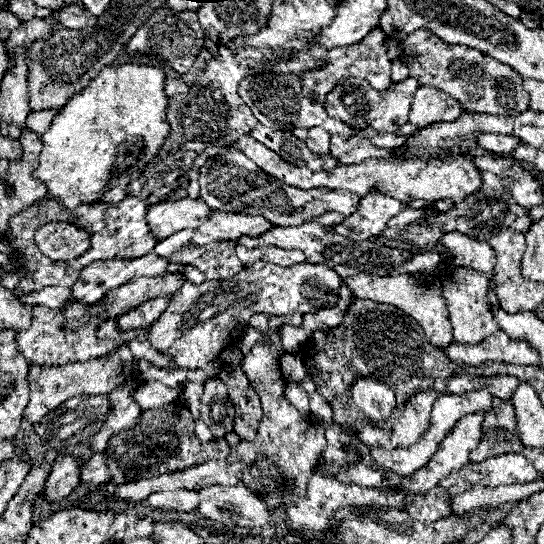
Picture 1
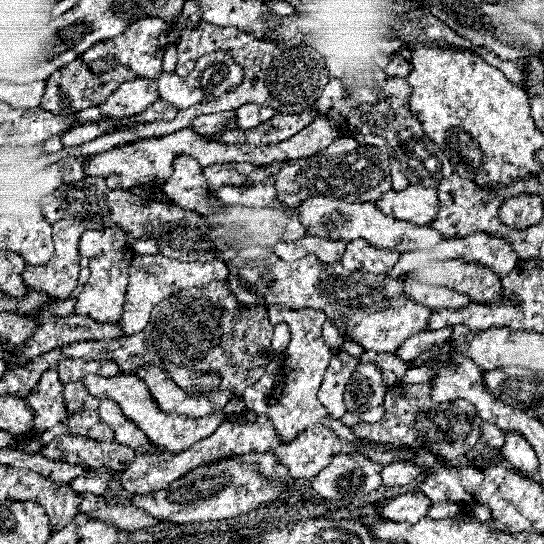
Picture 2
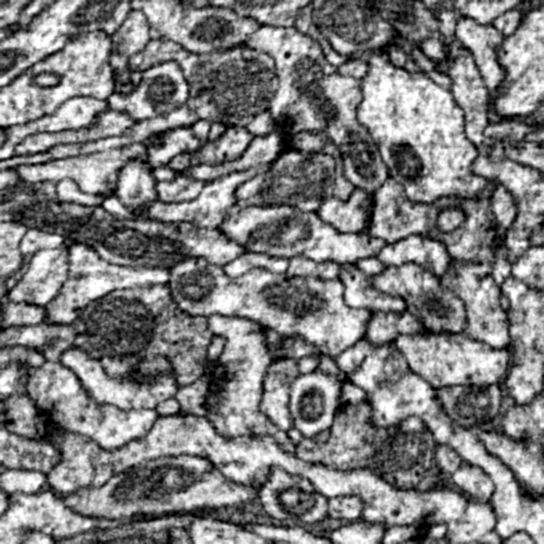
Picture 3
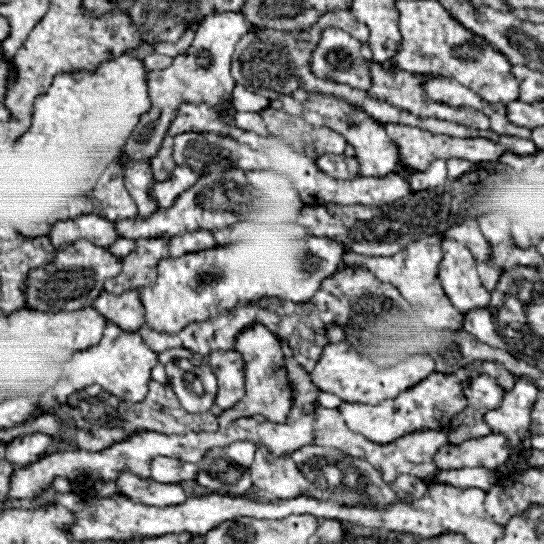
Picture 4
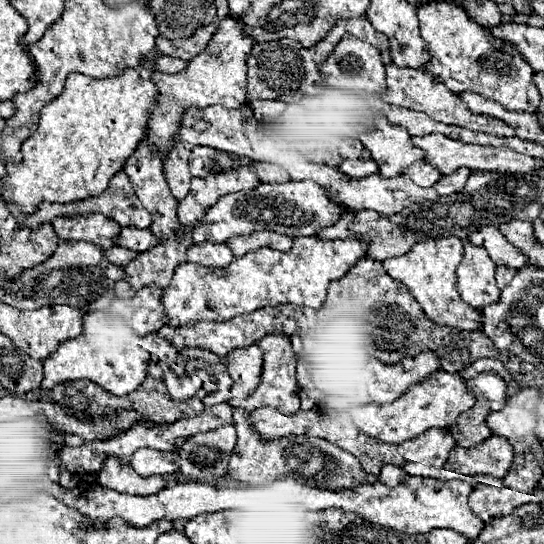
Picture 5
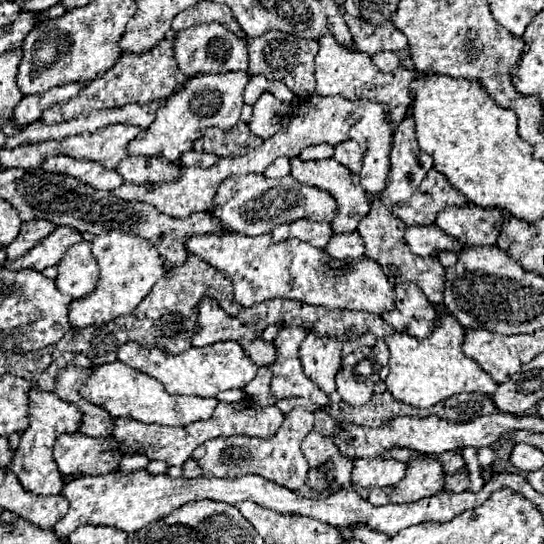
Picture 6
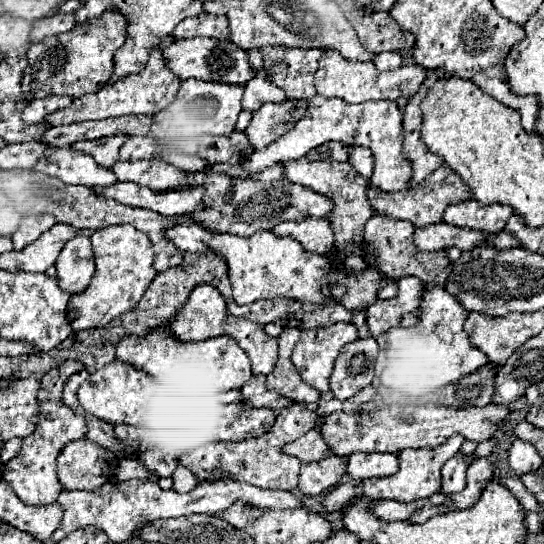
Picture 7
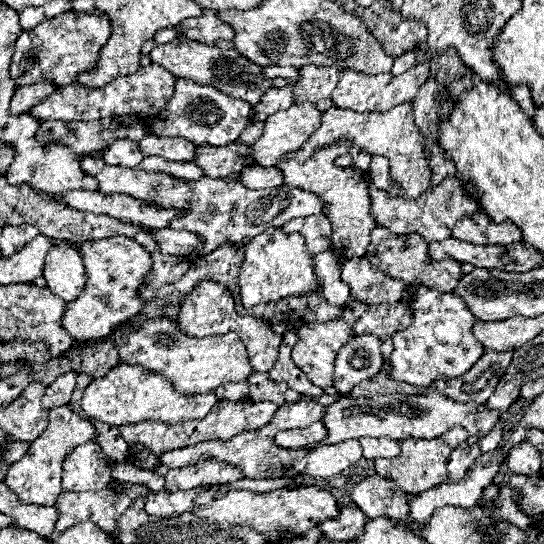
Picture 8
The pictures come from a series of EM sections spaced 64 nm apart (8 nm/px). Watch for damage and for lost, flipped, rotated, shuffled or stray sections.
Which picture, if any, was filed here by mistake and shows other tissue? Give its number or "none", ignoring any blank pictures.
none

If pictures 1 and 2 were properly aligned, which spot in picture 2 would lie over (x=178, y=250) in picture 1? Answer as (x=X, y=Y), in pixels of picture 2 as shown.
(x=413, y=242)

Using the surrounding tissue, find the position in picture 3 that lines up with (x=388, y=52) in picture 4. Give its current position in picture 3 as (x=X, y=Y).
(x=118, y=81)

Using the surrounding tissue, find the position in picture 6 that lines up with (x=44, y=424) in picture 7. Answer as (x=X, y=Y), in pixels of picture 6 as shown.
(x=46, y=420)

